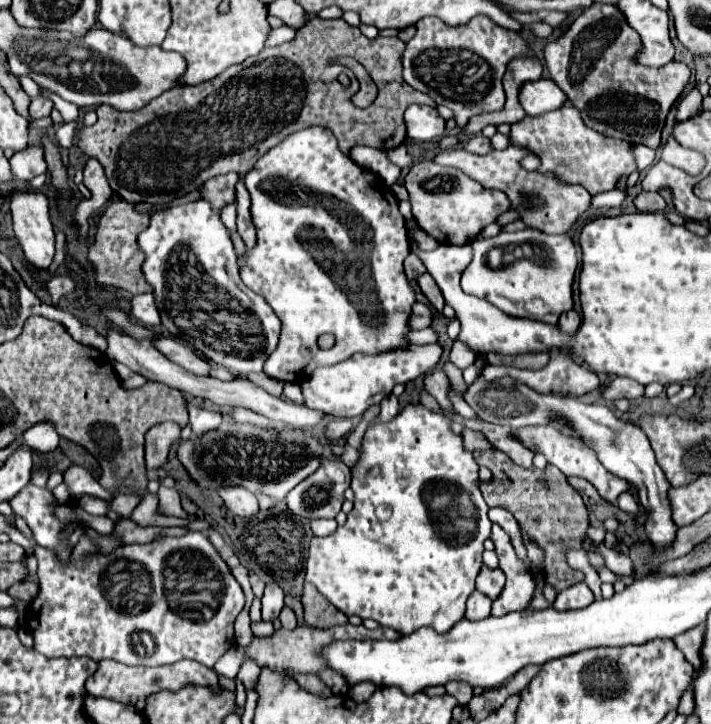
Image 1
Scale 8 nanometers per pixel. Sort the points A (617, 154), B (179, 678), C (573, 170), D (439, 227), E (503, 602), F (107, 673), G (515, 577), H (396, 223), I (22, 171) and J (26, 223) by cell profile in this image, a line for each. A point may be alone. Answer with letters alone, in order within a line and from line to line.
A C
B F
D
E G
H
I
J

